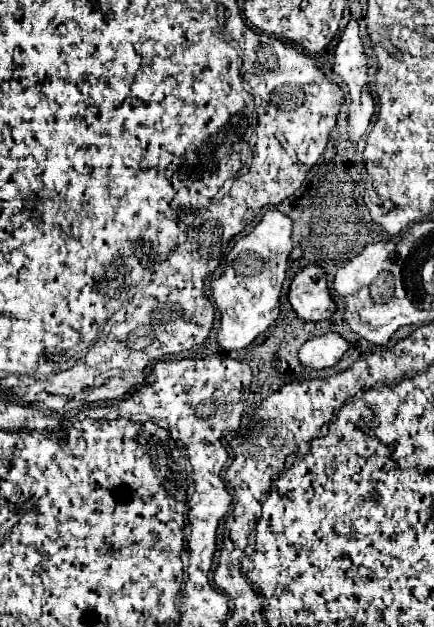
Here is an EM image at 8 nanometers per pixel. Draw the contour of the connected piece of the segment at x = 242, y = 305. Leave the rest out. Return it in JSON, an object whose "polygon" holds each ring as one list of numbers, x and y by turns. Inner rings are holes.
{"polygon":[[270,209,254,231,236,241,230,265,218,279,212,279,212,295,222,313,218,345,224,351,248,347,280,315,280,293,292,253,292,221,276,209]]}

